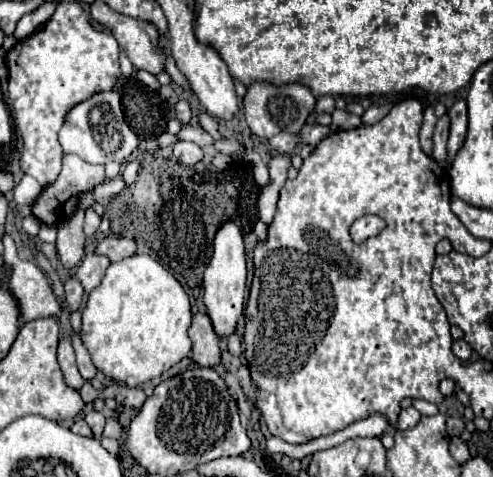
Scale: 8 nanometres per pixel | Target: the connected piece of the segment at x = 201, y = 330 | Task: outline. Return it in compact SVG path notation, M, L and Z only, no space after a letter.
M198 312L192 318L188 330L192 340L192 360L200 366L216 366L220 362L220 338L214 332L214 326L206 312Z

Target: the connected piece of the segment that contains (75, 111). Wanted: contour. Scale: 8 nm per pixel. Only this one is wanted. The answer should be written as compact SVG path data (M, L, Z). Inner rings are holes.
M116 90L98 92L98 94L90 96L88 100L72 106L66 114L58 140L60 140L64 154L78 154L80 158L84 158L90 164L122 162L138 146L138 136L124 122L120 94Z

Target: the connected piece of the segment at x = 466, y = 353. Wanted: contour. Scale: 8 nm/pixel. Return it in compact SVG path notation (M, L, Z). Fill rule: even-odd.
M454 340L454 344L452 344L452 350L454 350L454 354L460 358L460 360L470 360L470 356L472 356L472 348L464 342L464 340Z

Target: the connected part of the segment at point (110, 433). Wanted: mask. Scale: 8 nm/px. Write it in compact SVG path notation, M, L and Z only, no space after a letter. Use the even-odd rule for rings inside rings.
M116 416L108 418L106 428L104 428L104 436L108 436L108 438L120 438L122 436L122 426L120 426L120 422L118 422Z

